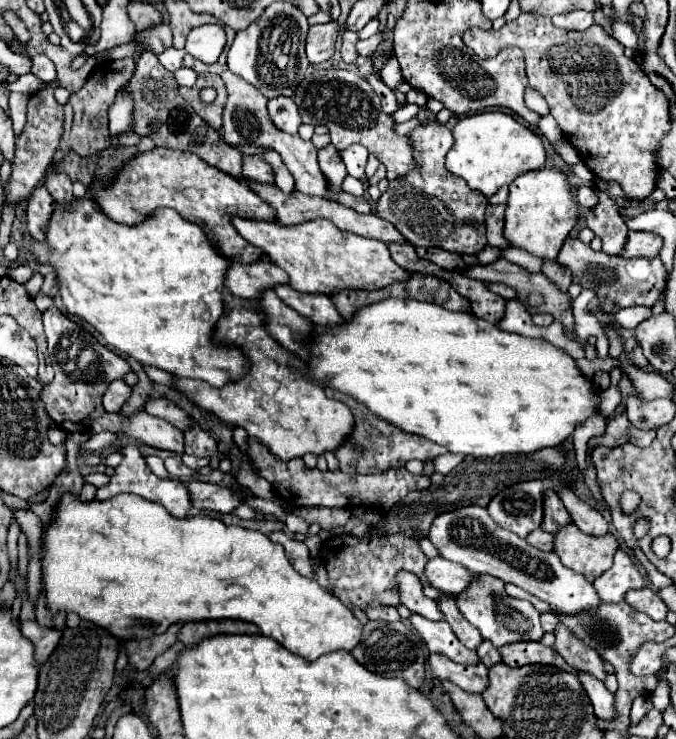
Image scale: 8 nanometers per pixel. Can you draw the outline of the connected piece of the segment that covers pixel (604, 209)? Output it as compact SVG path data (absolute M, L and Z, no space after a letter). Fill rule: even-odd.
M597 189L599 203L585 215L585 225L603 241L603 251L609 255L619 255L621 245L625 245L627 225L619 215L619 205L601 189Z

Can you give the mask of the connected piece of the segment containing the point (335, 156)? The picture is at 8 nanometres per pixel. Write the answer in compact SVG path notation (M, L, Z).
M333 143L319 149L319 165L321 165L321 171L325 173L325 177L329 179L329 185L333 185L333 189L341 189L341 181L345 179L347 169Z

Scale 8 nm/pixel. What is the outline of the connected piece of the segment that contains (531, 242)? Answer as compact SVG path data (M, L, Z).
M539 169L537 173L525 173L509 185L507 213L505 213L505 239L511 247L523 249L539 259L555 259L565 237L577 223L577 203L571 195L567 177L557 169Z

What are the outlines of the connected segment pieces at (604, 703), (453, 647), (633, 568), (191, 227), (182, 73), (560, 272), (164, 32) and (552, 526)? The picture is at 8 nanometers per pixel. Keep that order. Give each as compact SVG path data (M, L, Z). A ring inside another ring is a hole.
M577 671L577 679L583 685L583 689L587 691L591 705L595 709L595 715L601 719L611 719L613 713L613 695L611 691L603 685L603 681L595 679L593 675L585 673L585 671Z
M411 613L409 621L419 631L419 635L423 637L423 641L427 643L431 653L443 653L457 663L479 663L477 653L467 649L455 637L455 633L451 631L447 621L429 621L417 613Z
M617 551L613 559L613 567L593 581L597 595L605 603L619 603L623 601L629 589L639 589L643 585L645 585L645 579L639 567L623 551Z
M73 197L73 201L67 203L67 205L55 203L55 211L53 211L53 215L51 215L47 227L45 227L45 239L43 241L33 239L31 245L29 245L29 251L31 251L31 255L35 257L35 261L39 265L51 265L53 271L57 273L59 295L63 299L63 305L65 305L67 313L91 323L111 347L119 349L121 353L131 355L141 365L153 365L153 367L159 367L159 369L163 369L167 373L173 373L173 375L179 375L179 377L203 379L203 381L207 381L213 387L225 385L225 383L235 381L235 379L245 375L247 361L241 355L241 351L231 349L231 347L215 347L211 343L211 329L213 329L213 325L217 323L217 319L223 313L223 295L225 295L223 277L225 277L225 269L229 267L229 259L225 259L221 253L217 253L217 249L213 249L209 245L209 241L207 241L207 237L205 237L205 233L203 233L203 229L199 225L195 225L191 221L185 221L177 211L173 211L169 207L161 207L161 209L155 209L151 213L151 217L145 217L141 223L123 225L123 223L117 223L117 221L105 217L105 213L101 209L97 209L97 205L89 197L83 197L83 199Z
M181 67L181 69L177 69L173 75L175 75L177 83L179 83L179 85L185 85L185 87L193 87L195 81L197 81L197 73L195 73L193 69L189 69L189 67Z
M545 261L543 263L543 275L553 283L553 285L557 285L557 289L559 291L567 291L569 289L569 285L571 285L571 277L569 277L569 269L561 269L555 261Z
M161 23L153 29L147 29L147 31L139 31L139 43L147 45L153 53L163 53L165 49L171 47L171 29Z
M545 491L543 493L543 523L541 529L555 533L557 527L567 525L571 521L565 505L561 503L561 499L557 497L555 491Z

